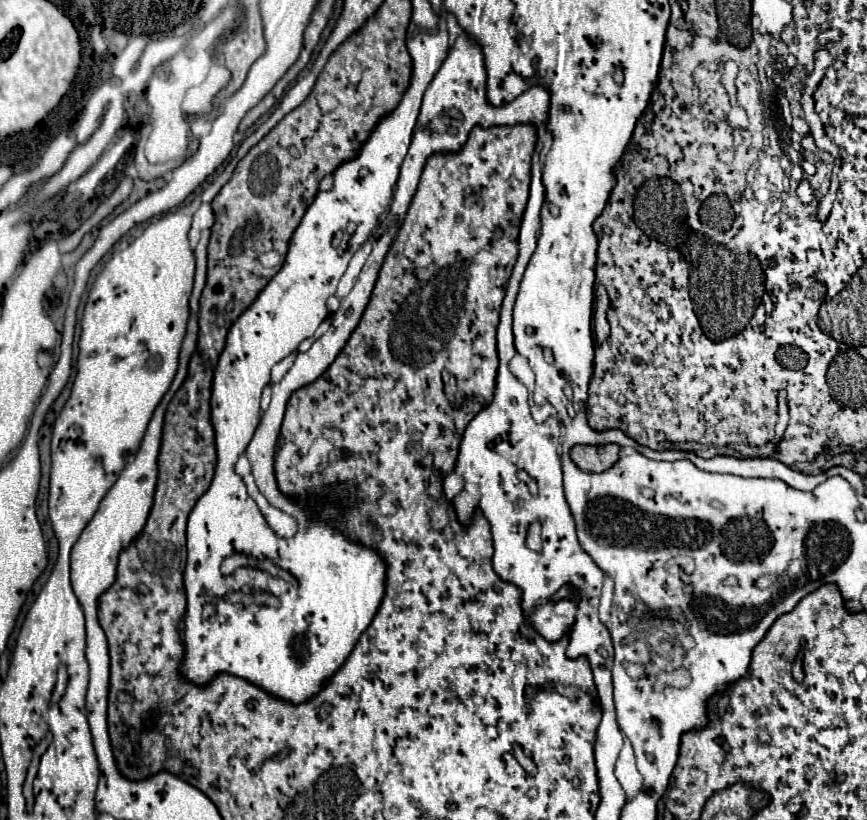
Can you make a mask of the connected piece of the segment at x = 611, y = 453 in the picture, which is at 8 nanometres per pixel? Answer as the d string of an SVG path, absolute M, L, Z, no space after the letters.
M576 444L572 446L570 456L574 464L584 472L604 472L606 468L616 464L618 452L620 452L618 444L604 444L604 446Z

